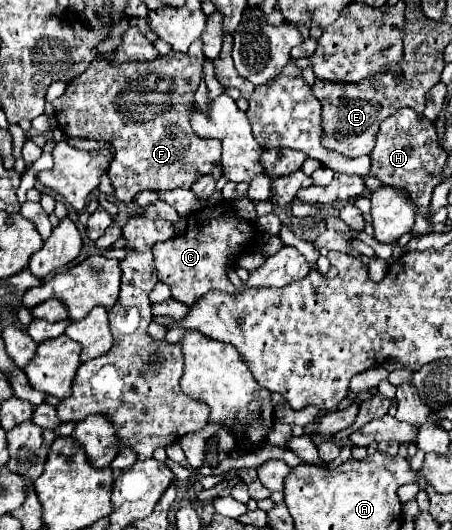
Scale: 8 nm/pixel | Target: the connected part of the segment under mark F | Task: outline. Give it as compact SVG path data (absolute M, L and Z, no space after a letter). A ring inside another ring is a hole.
M200 39L187 53L170 51L148 65L112 65L112 55L96 57L96 61L52 101L56 121L68 137L86 137L112 145L114 161L108 177L118 201L130 203L134 195L144 189L190 189L204 173L220 179L220 141L196 137L190 127L194 91L202 79L204 60Z

